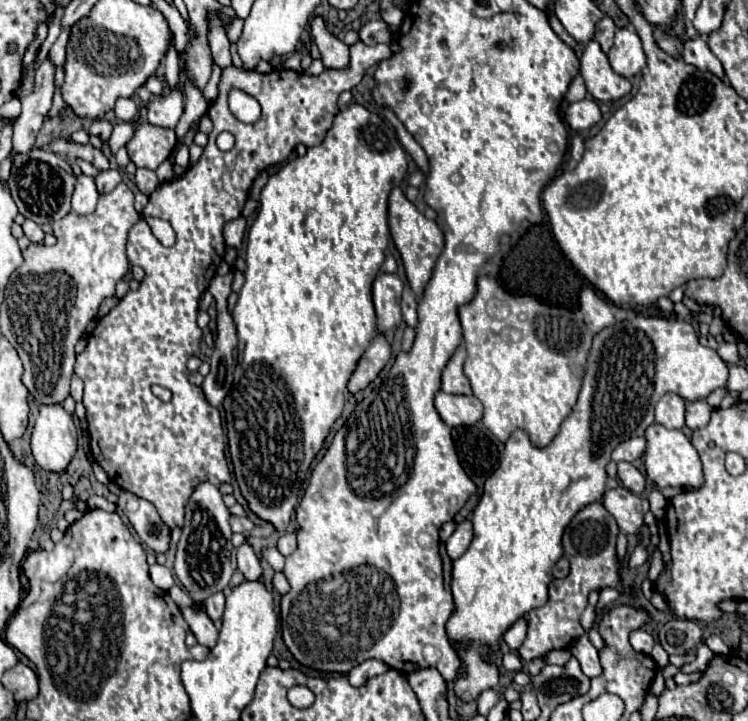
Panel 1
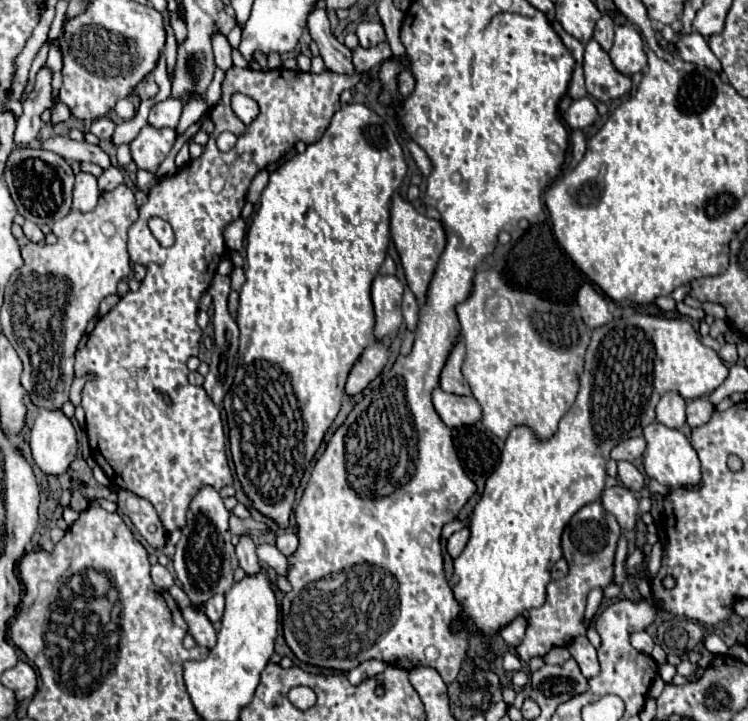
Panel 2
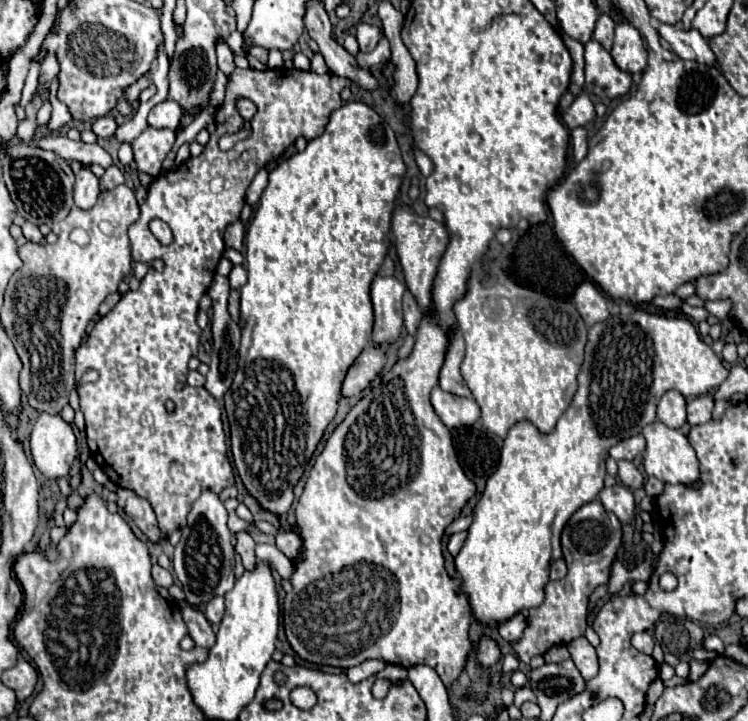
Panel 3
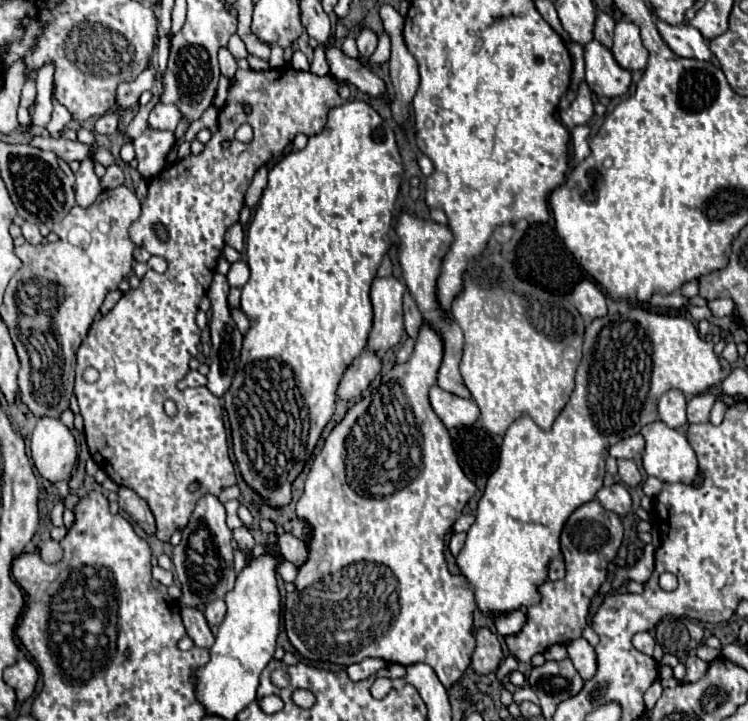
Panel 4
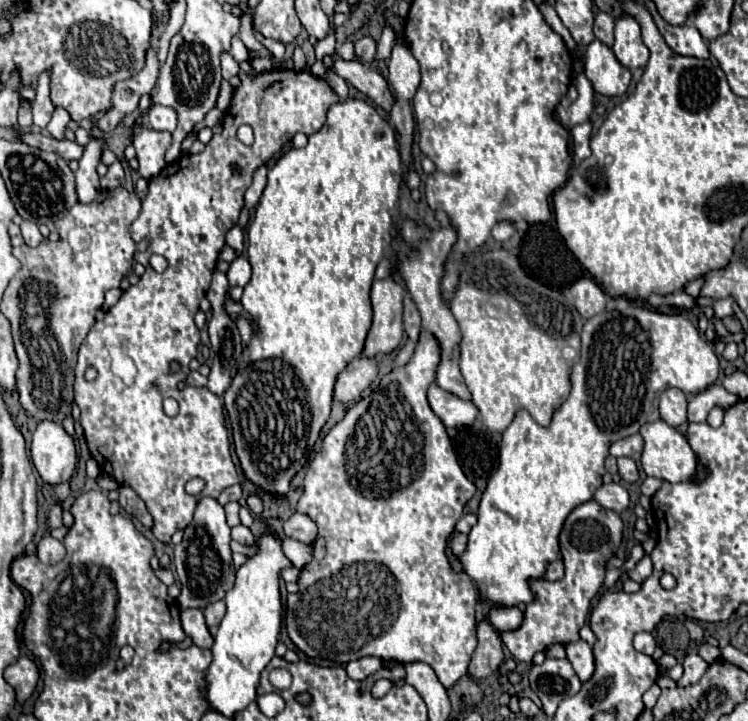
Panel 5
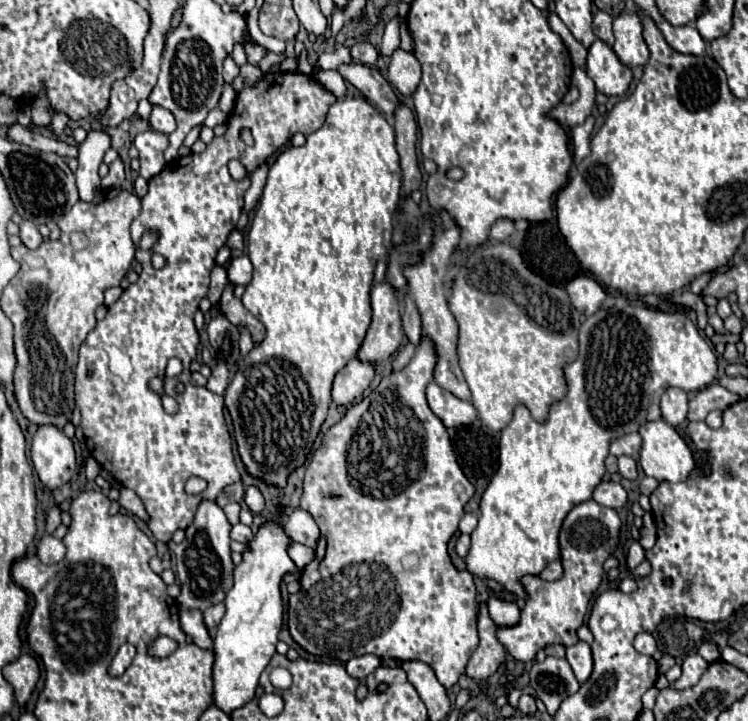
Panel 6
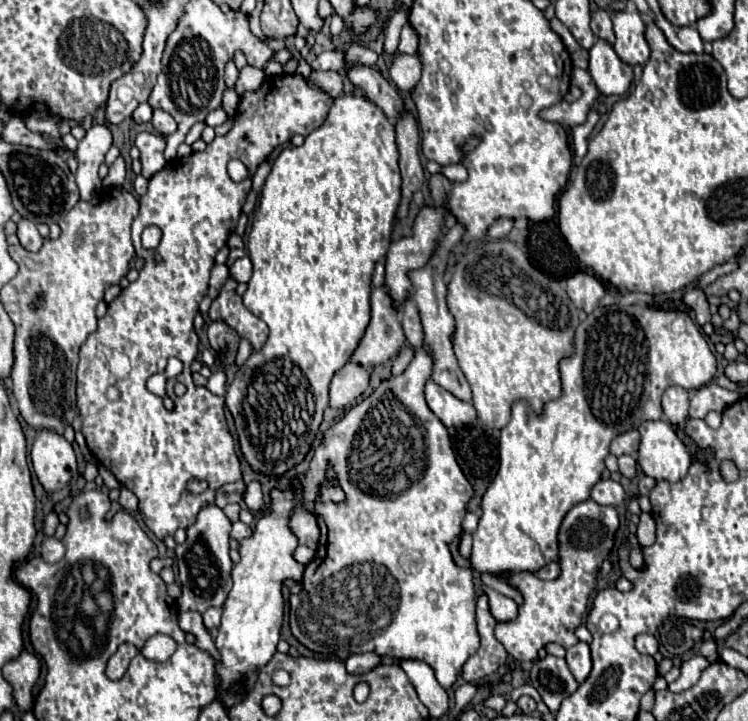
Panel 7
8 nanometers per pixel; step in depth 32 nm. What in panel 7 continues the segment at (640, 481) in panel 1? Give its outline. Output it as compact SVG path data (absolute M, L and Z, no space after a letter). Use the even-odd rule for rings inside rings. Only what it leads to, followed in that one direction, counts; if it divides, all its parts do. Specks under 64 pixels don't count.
M620 456L618 458L618 464L620 464L620 472L622 472L622 476L626 476L626 478L632 478L634 474L636 474L636 460L632 458L632 456Z

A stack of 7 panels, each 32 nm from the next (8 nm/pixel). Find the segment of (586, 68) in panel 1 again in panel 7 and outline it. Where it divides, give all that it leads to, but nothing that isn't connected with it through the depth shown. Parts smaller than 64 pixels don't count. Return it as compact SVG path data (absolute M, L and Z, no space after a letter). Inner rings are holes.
M598 40L590 50L588 72L602 94L624 94L632 84L632 66L620 60L606 40Z

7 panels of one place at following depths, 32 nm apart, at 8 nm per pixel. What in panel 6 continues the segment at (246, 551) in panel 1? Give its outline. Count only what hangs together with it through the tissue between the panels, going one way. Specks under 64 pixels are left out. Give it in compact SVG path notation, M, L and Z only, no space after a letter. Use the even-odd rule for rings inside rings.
M234 524L232 526L232 534L230 534L234 540L238 540L238 542L246 542L246 540L250 540L254 534L252 534L252 530L246 526L246 524Z

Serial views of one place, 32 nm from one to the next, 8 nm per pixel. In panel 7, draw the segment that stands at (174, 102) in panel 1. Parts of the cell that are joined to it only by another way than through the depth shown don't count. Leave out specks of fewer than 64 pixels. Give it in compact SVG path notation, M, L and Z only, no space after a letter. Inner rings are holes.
M154 110L152 126L154 126L156 132L162 134L162 136L170 136L170 134L176 132L176 122L174 122L174 118L172 118L168 112L164 112L164 110Z

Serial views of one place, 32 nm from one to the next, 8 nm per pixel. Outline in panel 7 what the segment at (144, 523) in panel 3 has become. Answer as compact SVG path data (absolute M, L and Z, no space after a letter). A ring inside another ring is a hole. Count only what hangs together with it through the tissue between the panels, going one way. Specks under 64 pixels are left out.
M122 488L122 490L120 490L120 504L122 504L124 510L138 512L138 498L136 498L128 488Z

